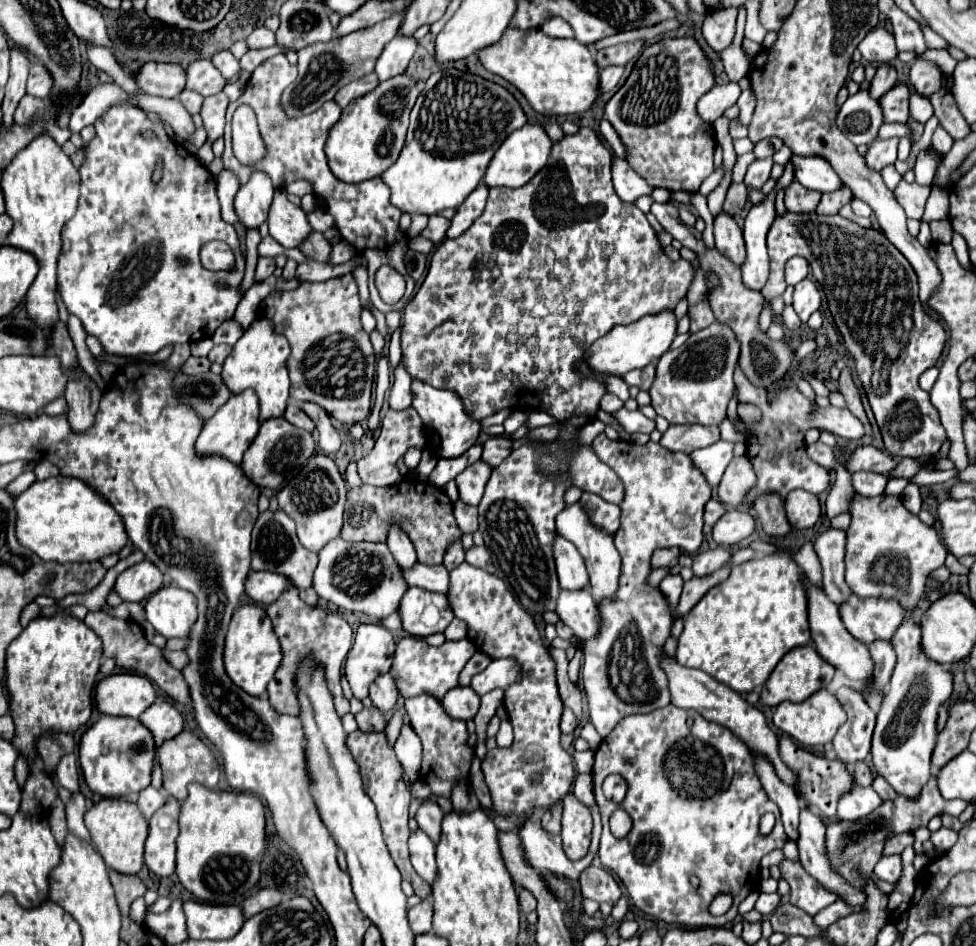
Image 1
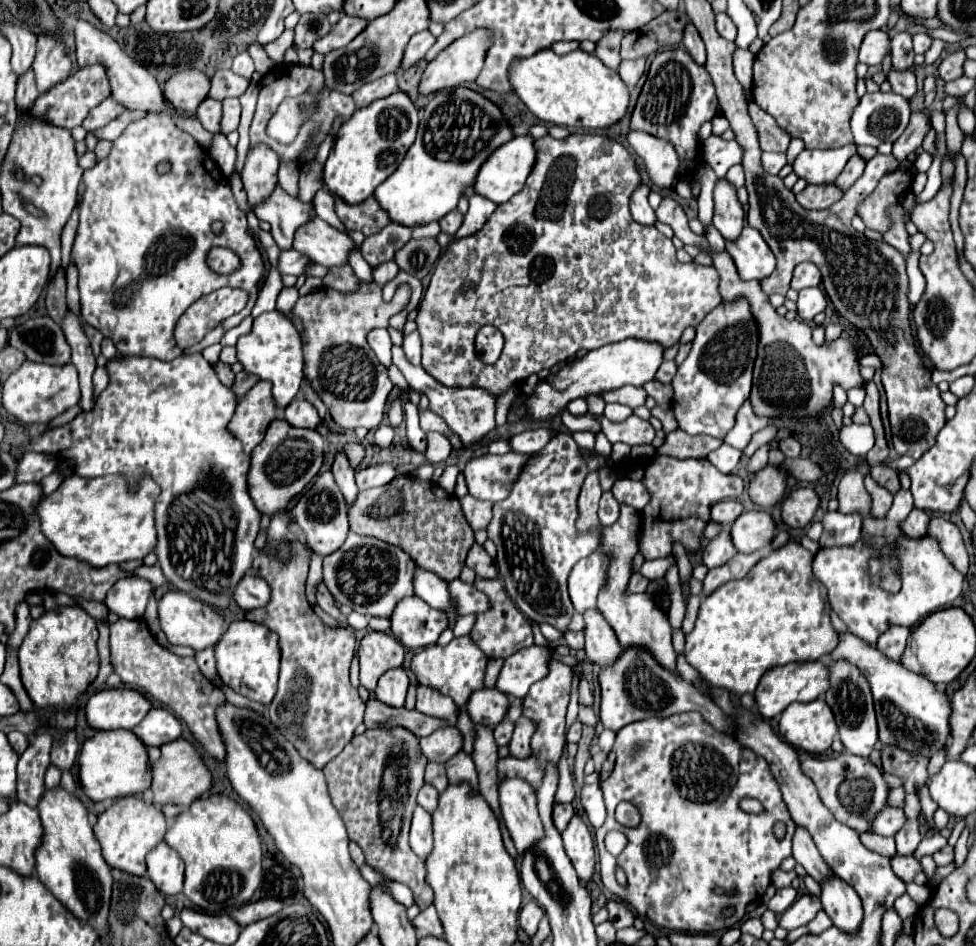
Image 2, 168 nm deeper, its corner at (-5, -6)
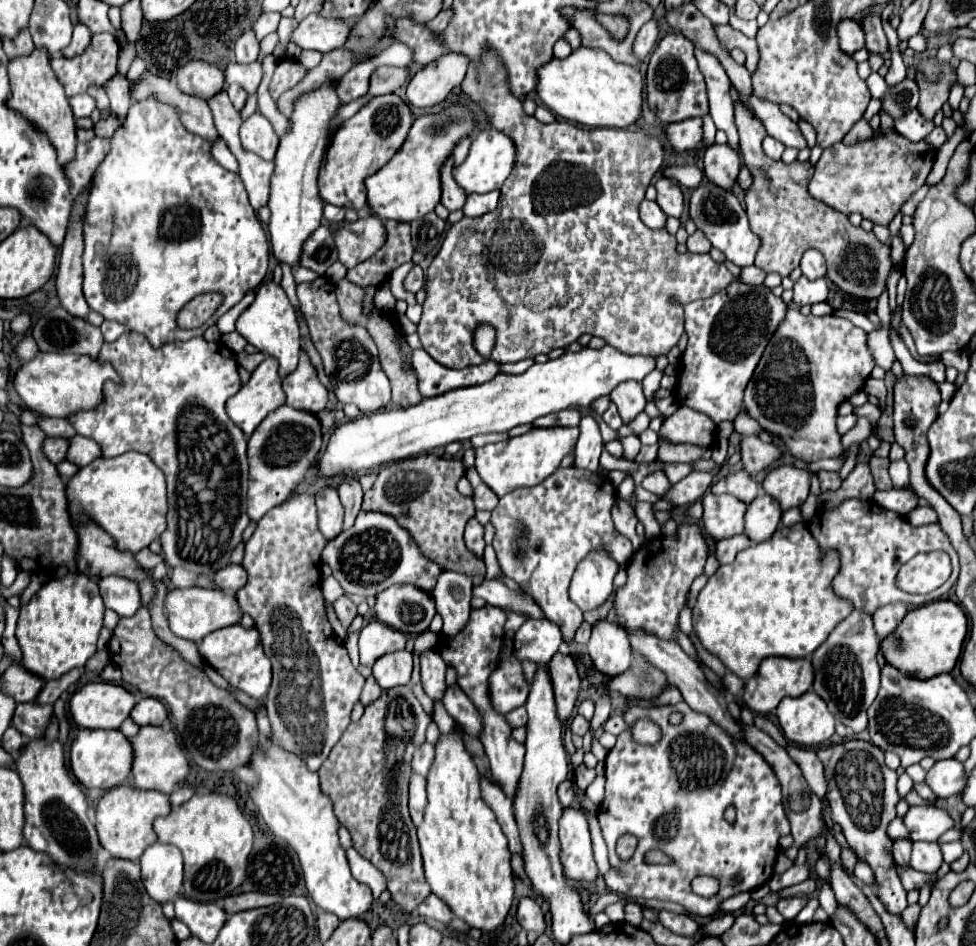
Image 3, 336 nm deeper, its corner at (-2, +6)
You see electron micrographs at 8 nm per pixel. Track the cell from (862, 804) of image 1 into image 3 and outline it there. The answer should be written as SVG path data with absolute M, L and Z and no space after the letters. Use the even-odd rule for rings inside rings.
M911 807L903 817L913 841L937 841L945 831L955 827L955 821L939 807Z

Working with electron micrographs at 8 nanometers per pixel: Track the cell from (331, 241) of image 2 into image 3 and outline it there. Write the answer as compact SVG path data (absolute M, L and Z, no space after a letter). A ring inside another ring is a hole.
M365 217L357 219L355 223L331 223L335 233L335 243L339 249L339 261L351 269L357 263L367 261L381 249L387 239L387 231L381 219Z

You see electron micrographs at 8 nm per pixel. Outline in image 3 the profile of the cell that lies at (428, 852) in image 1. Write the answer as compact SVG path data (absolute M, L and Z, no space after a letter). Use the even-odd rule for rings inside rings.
M417 773L411 775L409 779L409 813L415 825L423 821L423 809L427 805L427 795L425 795L425 777L419 777Z

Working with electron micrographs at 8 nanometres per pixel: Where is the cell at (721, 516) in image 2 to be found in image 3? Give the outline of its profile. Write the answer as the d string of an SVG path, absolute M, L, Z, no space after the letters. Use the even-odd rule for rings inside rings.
M739 469L739 471L715 481L713 487L711 487L711 493L715 493L715 495L731 493L741 501L751 503L757 497L759 489L757 489L757 483L753 481L753 477L745 469Z

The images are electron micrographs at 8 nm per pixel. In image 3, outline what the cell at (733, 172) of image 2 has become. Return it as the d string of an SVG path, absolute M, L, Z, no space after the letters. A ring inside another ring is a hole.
M695 49L699 69L705 75L707 83L707 95L709 95L709 115L713 117L717 129L723 129L729 137L731 149L739 151L739 135L735 127L735 109L733 109L733 99L731 99L731 81L717 61L715 55L709 55L701 49Z

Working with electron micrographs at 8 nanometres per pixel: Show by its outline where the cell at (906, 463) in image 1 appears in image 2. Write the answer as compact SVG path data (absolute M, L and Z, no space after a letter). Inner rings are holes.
M876 463L872 467L872 477L874 481L878 481L882 487L886 487L890 493L896 493L900 489L900 481L898 481L898 475L892 471L892 469L886 469L886 465L880 465Z

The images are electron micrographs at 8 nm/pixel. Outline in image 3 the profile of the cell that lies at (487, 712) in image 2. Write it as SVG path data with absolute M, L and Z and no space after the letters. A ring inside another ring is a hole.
M509 655L491 675L489 691L493 707L503 715L525 705L529 695L529 681L525 679L521 661L515 655Z

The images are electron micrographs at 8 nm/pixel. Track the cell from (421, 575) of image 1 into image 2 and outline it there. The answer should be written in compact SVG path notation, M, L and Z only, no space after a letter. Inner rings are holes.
M454 579L446 583L450 585L450 601L458 617L468 615L468 613L480 613L488 609L486 595L474 589L470 583L464 583L462 579Z

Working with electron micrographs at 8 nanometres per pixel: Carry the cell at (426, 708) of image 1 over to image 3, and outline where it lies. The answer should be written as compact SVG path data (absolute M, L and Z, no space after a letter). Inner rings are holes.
M427 649L421 653L421 681L425 687L425 693L431 699L441 699L445 689L445 661L439 657L437 649Z

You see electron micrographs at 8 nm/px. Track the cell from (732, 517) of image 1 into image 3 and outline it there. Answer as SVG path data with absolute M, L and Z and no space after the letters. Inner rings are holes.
M759 495L755 501L749 503L745 513L745 535L753 543L767 541L781 521L781 507L771 495Z

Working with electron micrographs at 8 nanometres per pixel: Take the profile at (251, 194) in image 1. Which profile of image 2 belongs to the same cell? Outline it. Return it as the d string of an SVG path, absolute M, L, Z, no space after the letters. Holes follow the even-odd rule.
M258 145L248 151L246 165L242 171L242 183L248 193L252 207L260 205L270 197L274 185L278 185L278 157L266 145Z

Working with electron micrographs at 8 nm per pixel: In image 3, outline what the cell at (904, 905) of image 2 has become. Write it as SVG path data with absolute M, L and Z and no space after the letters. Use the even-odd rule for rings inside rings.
M851 739L841 745L825 747L817 751L827 777L827 797L833 809L833 821L841 825L841 831L855 851L859 861L865 861L875 875L877 897L891 915L899 915L907 907L907 891L903 889L899 875L895 873L895 861L891 857L893 839L887 835L889 823L895 819L895 805L899 801L897 795L897 773L889 769L883 761L883 751L871 741ZM837 763L839 763L839 779L837 779Z

